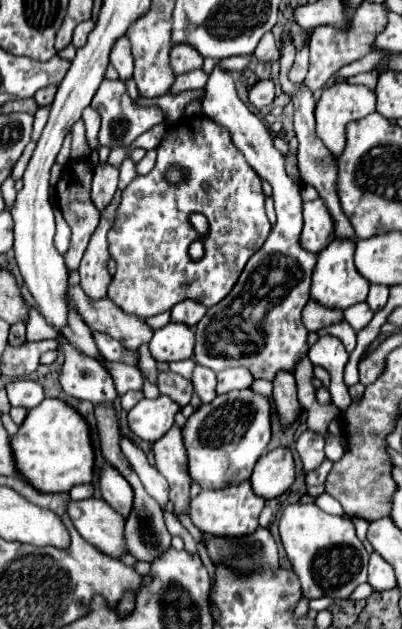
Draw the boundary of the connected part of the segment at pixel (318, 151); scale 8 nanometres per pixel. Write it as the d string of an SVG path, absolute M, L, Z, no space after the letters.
M285 32L285 34L281 34L279 84L281 84L283 92L289 92L291 102L295 104L295 134L297 134L297 140L299 140L297 156L299 156L301 178L303 178L305 184L311 184L319 192L319 198L325 202L325 206L327 206L327 210L329 210L329 214L333 218L333 224L335 224L335 238L339 238L339 240L357 240L357 236L355 236L349 220L345 220L345 214L341 212L339 200L337 200L337 192L335 192L335 176L337 176L335 170L337 170L337 166L335 166L335 160L329 154L329 150L325 148L325 144L315 134L315 116L313 116L315 100L313 100L313 94L311 94L311 90L303 82L291 82L289 76L287 76L289 70L291 70L291 66L293 66L293 60L295 60L295 44L293 44L293 38Z

